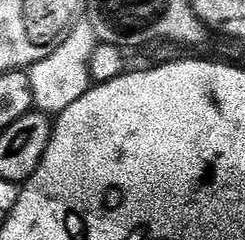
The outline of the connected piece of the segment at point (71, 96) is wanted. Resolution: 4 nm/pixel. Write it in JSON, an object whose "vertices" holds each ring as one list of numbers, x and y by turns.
{"vertices":[[77,22,50,55,30,67,27,73,32,103,37,111,47,116,57,116,68,106,74,106,74,102,78,102,78,98,82,98,82,94,86,94,93,87,90,58,94,58,97,43,92,27,87,22]]}

